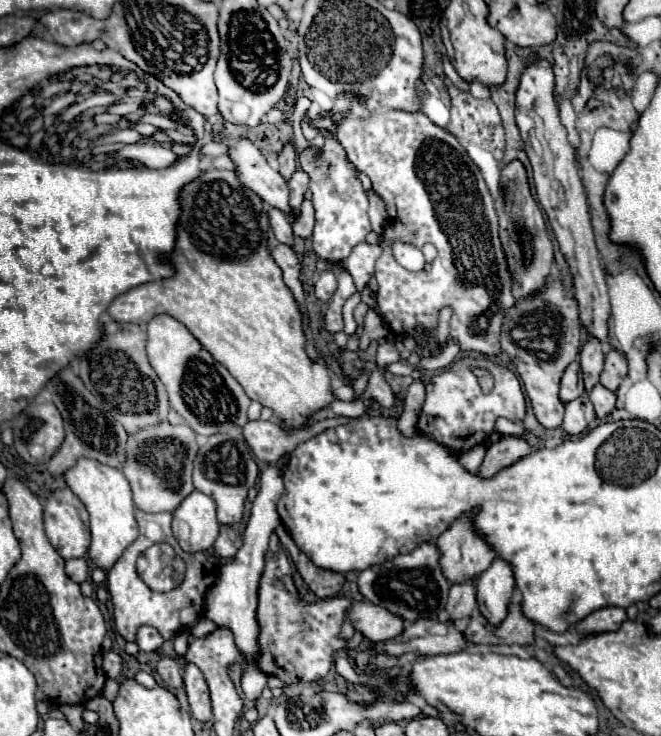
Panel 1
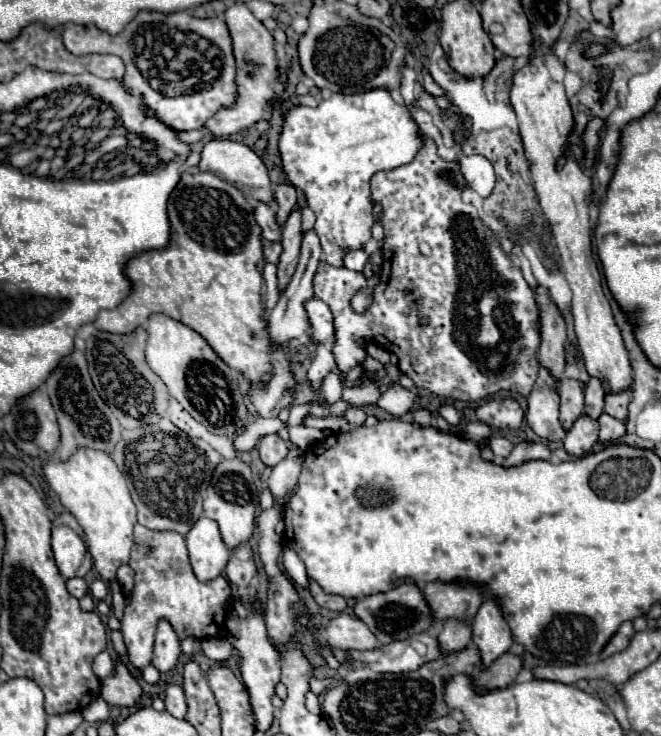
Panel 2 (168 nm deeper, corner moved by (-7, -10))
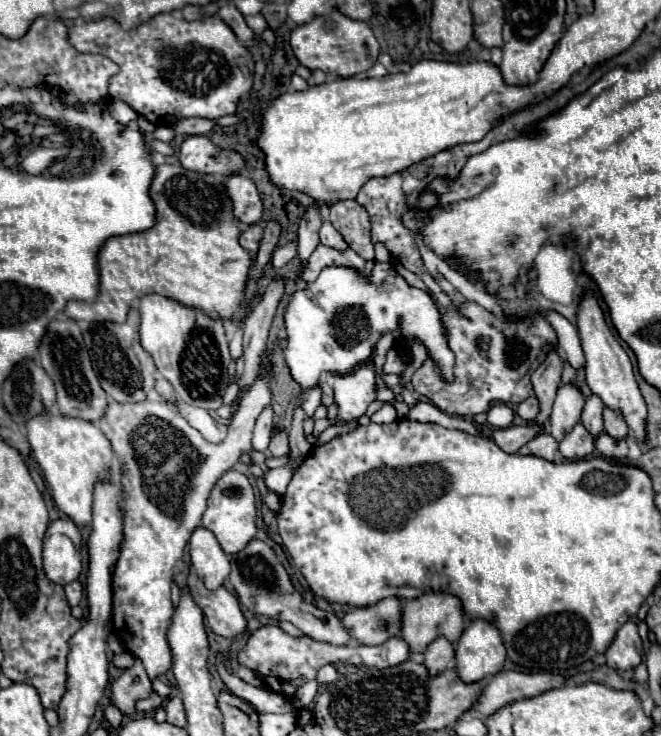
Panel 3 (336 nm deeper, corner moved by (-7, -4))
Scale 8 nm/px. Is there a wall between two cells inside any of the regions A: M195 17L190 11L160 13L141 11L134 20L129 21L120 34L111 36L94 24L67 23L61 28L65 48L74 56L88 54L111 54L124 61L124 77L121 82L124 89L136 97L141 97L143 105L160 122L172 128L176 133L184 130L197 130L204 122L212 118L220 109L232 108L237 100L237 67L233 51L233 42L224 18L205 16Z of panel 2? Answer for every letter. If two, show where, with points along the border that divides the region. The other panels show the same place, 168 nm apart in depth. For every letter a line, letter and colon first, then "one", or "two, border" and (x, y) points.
A: one

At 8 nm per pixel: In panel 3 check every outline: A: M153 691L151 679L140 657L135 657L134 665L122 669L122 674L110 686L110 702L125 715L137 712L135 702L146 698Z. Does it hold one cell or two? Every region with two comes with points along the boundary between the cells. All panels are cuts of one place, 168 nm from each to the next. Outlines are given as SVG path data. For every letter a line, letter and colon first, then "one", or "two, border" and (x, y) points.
A: one

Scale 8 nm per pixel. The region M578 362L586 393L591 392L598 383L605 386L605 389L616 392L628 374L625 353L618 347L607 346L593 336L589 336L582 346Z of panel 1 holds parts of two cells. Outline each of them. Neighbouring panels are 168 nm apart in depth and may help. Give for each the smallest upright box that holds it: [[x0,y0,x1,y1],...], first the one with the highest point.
[[578,336,607,392],[600,346,628,392]]

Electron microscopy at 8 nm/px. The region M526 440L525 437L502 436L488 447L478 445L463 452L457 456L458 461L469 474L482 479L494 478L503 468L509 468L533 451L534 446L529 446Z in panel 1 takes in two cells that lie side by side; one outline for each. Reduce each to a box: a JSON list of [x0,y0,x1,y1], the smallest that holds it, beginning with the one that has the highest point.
[[478,436,534,478],[457,445,486,475]]

